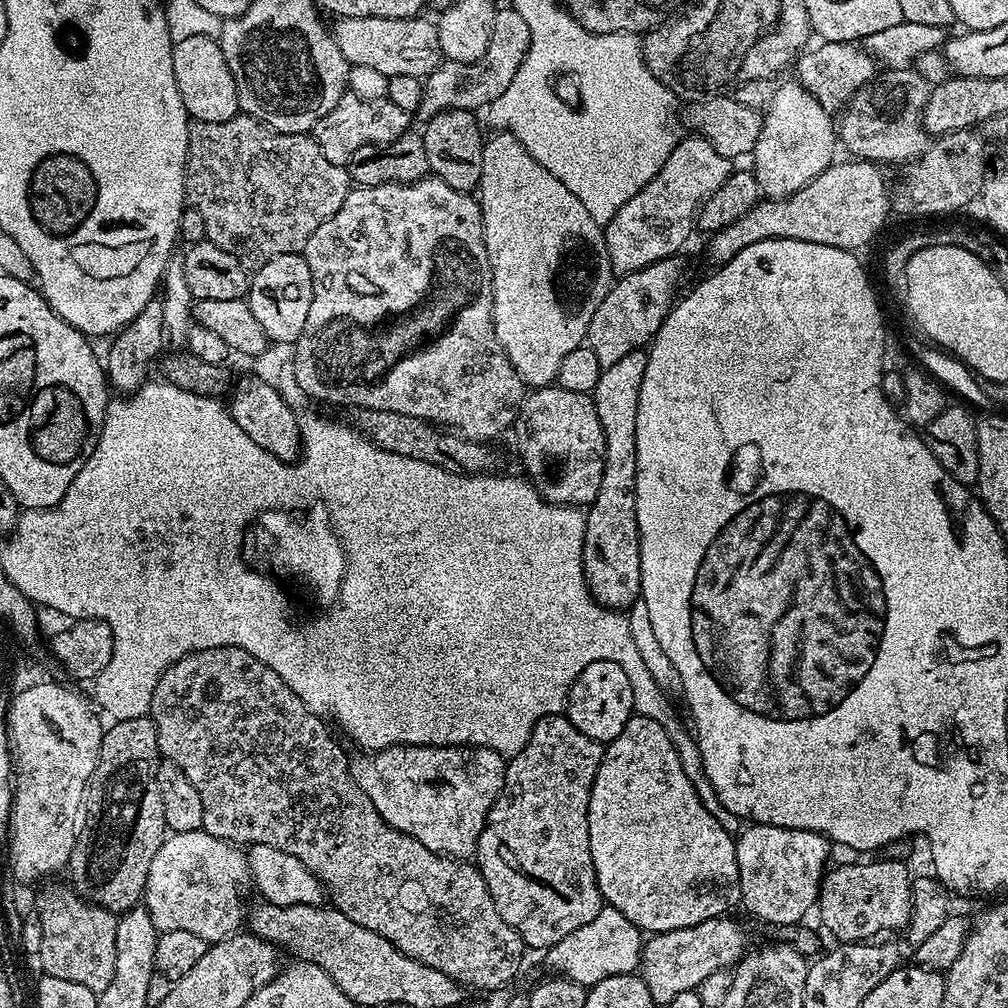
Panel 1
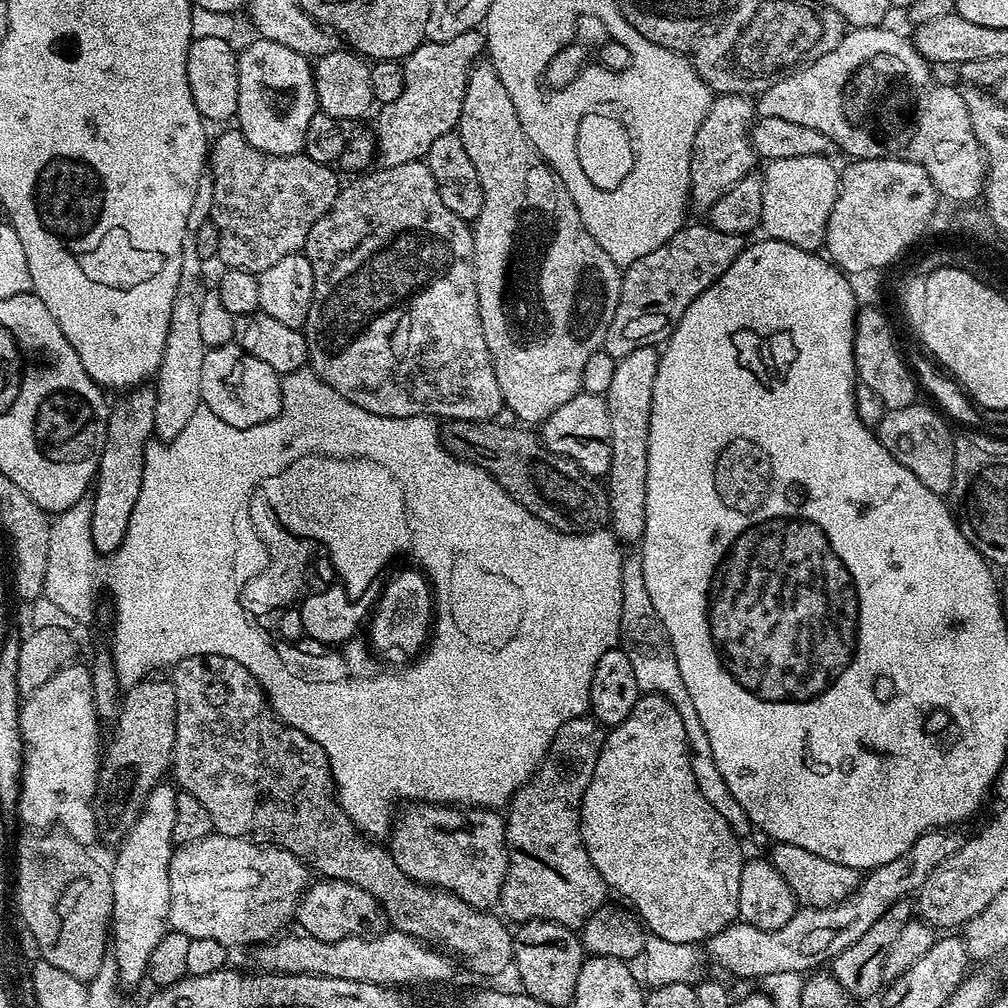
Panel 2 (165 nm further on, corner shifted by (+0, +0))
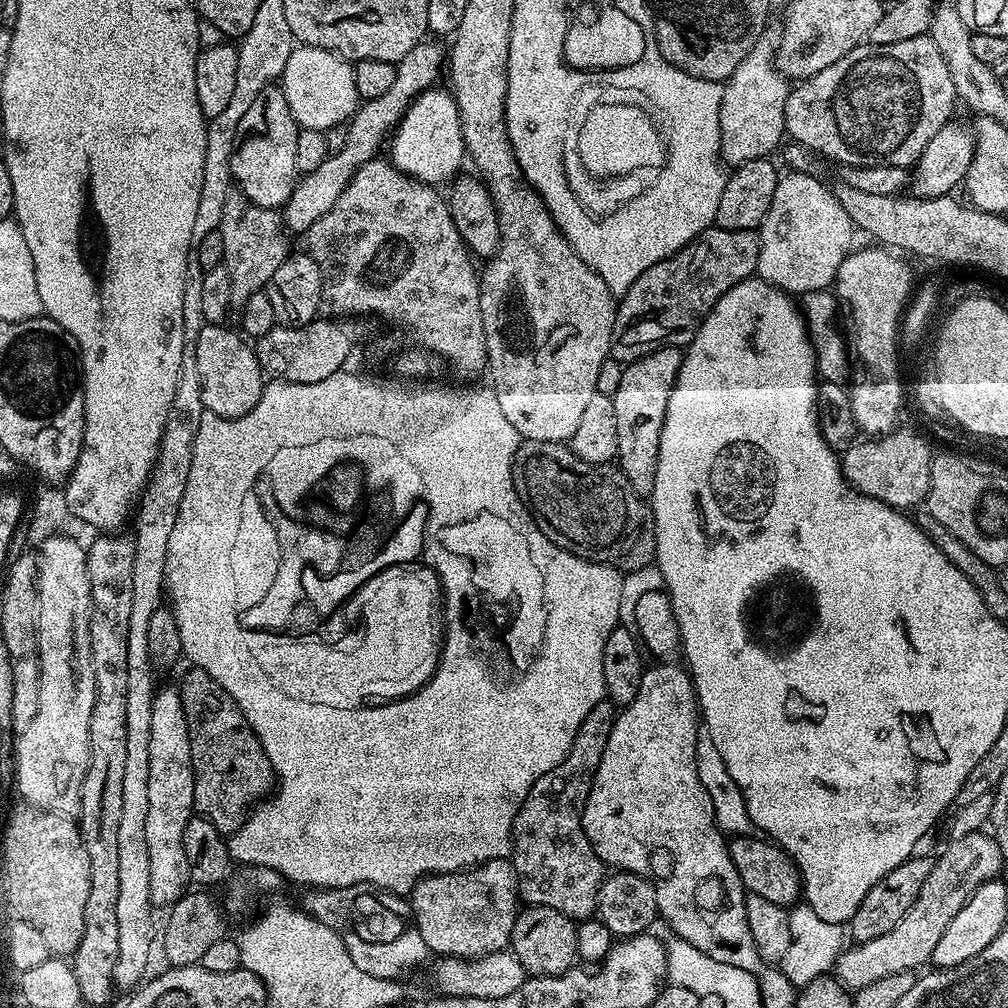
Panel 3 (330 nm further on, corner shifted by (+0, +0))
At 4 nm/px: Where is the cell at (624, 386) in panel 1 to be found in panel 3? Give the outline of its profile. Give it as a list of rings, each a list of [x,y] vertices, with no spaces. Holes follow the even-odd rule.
[[[659,348],[646,356],[632,361],[625,367],[622,382],[618,382],[618,390],[613,394],[614,414],[618,417],[618,454],[616,460],[622,474],[626,474],[626,482],[630,482],[633,490],[645,498],[651,497],[654,490],[654,474],[658,474],[658,446],[662,442],[662,422],[666,418],[666,402],[670,398],[670,390],[674,390],[678,370],[684,361],[684,352],[678,348]]]

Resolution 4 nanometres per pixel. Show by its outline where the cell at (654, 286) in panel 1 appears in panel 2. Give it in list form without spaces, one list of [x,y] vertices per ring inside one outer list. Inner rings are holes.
[[[707,222],[701,224],[685,223],[665,244],[658,246],[658,250],[650,250],[646,258],[638,258],[633,264],[627,265],[623,269],[620,281],[620,297],[618,306],[614,310],[614,318],[606,330],[606,338],[602,345],[602,351],[610,354],[610,358],[621,360],[626,358],[626,354],[631,354],[633,350],[639,348],[656,348],[667,341],[668,336],[678,326],[682,314],[738,258],[738,254],[746,247],[745,237],[726,234],[722,230],[713,228]]]

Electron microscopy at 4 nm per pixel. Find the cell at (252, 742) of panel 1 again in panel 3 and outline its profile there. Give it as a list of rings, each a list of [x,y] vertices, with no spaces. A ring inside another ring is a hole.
[[[195,666],[187,670],[189,672],[178,681],[178,687],[190,730],[194,809],[219,832],[231,834],[247,820],[250,805],[273,791],[276,772],[262,750],[260,739],[253,734],[242,710],[234,698],[226,694],[219,679]]]

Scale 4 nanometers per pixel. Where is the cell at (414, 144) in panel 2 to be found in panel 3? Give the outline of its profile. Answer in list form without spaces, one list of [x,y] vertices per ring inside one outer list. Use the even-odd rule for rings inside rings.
[[[421,42],[418,46],[414,46],[414,50],[406,54],[406,58],[395,64],[394,82],[390,90],[382,94],[382,98],[365,100],[353,112],[346,124],[348,133],[342,150],[329,154],[322,162],[322,166],[318,166],[318,170],[305,172],[297,179],[294,190],[282,209],[284,226],[289,233],[308,233],[310,226],[314,226],[314,222],[318,222],[318,218],[322,218],[322,214],[326,214],[326,210],[330,210],[330,206],[338,202],[342,190],[346,190],[352,175],[366,162],[377,159],[379,152],[376,151],[383,144],[385,147],[390,133],[403,120],[404,112],[412,105],[412,101],[439,81],[436,79],[440,76],[440,67],[443,69],[446,64],[446,48],[445,45],[443,48],[440,44],[428,43]]]

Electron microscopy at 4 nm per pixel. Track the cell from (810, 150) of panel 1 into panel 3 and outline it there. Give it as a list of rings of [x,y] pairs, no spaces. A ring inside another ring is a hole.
[[[785,171],[774,190],[774,198],[770,202],[770,210],[766,210],[766,218],[760,223],[758,235],[760,238],[760,253],[755,275],[763,283],[772,284],[789,294],[806,292],[822,292],[833,287],[838,266],[848,256],[852,244],[854,225],[852,219],[842,210],[835,191],[827,188],[811,171]]]

